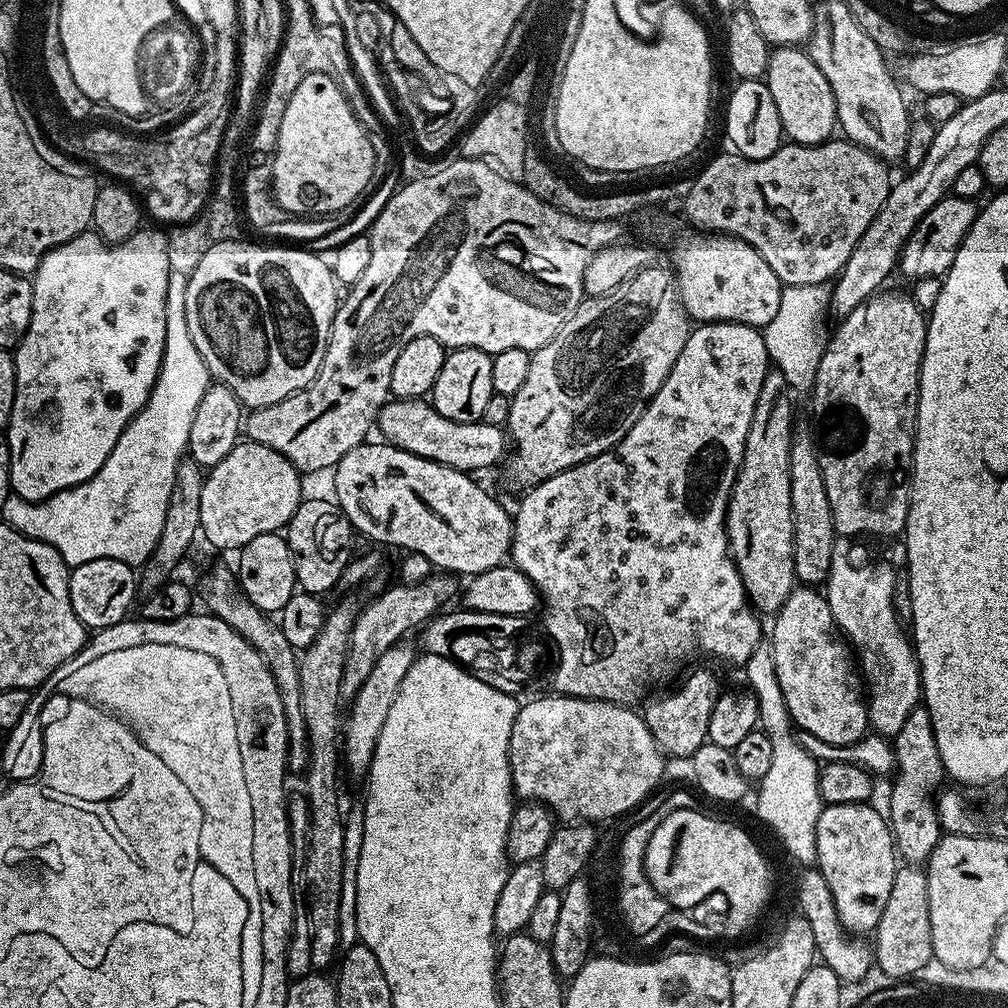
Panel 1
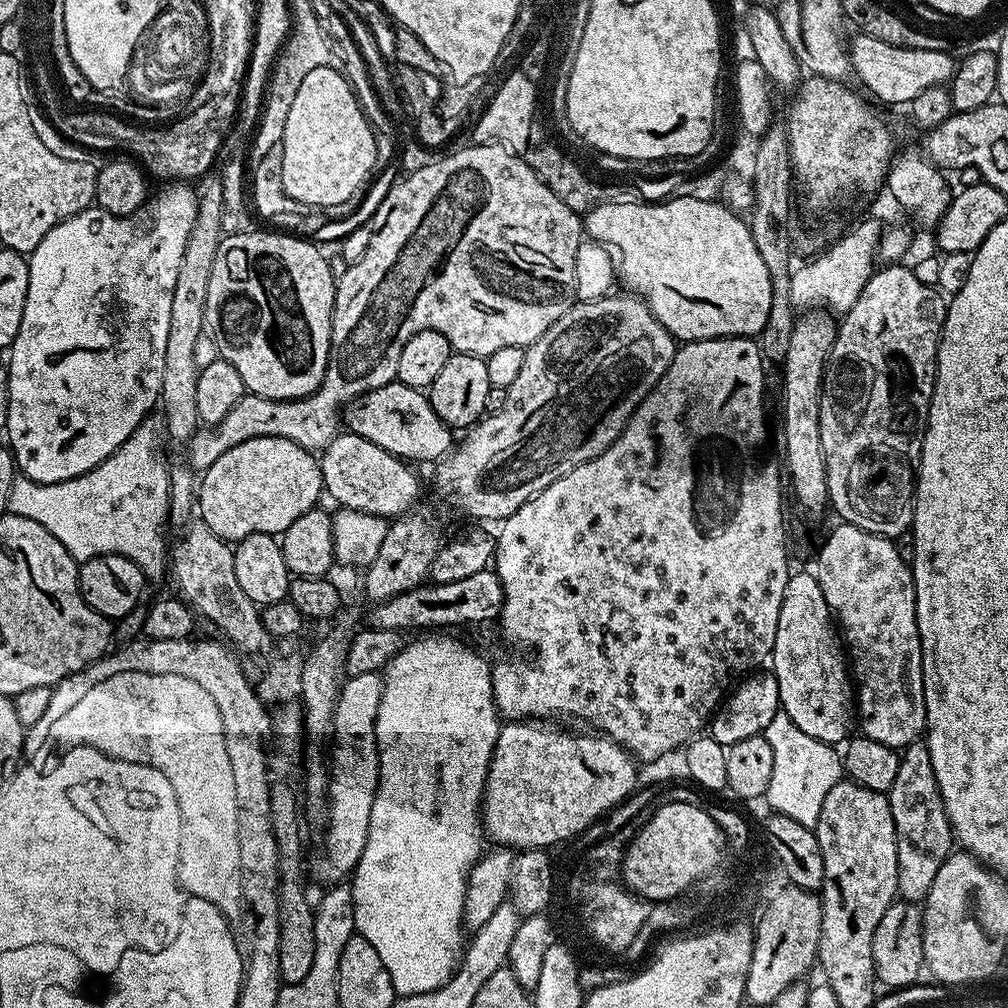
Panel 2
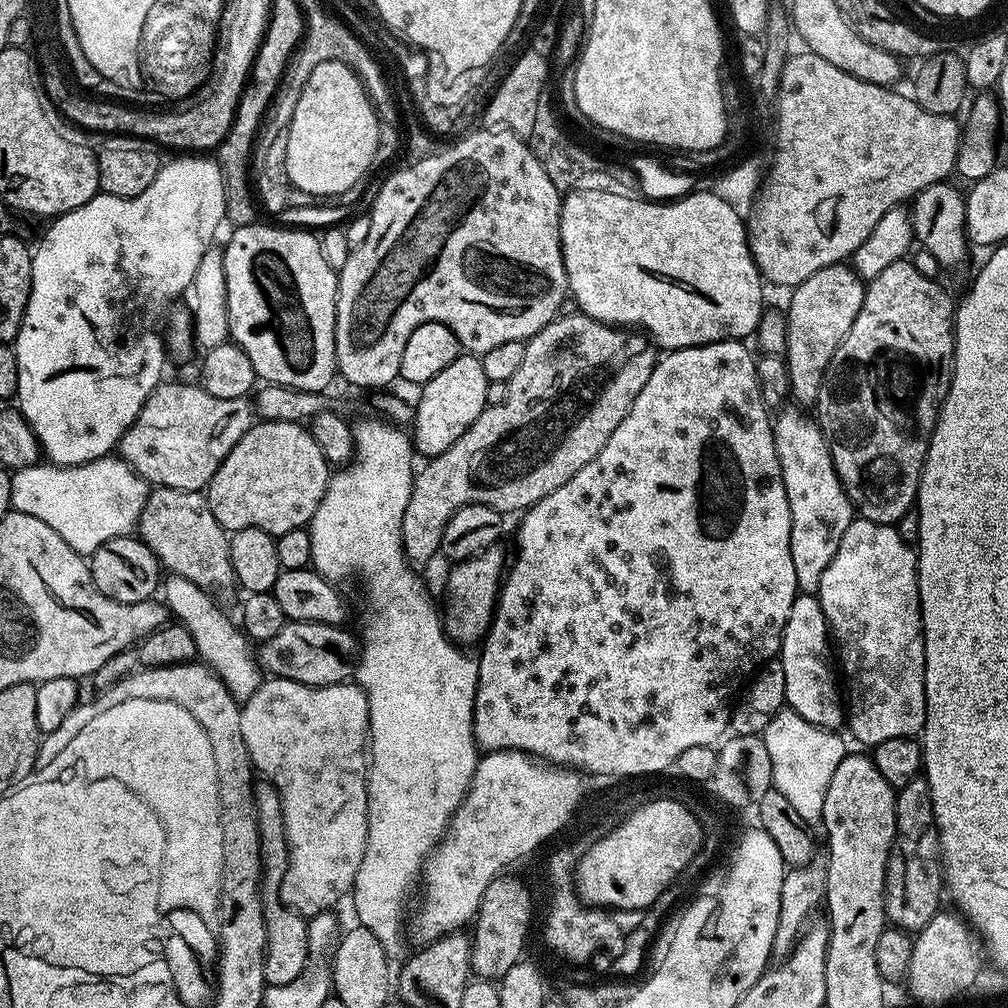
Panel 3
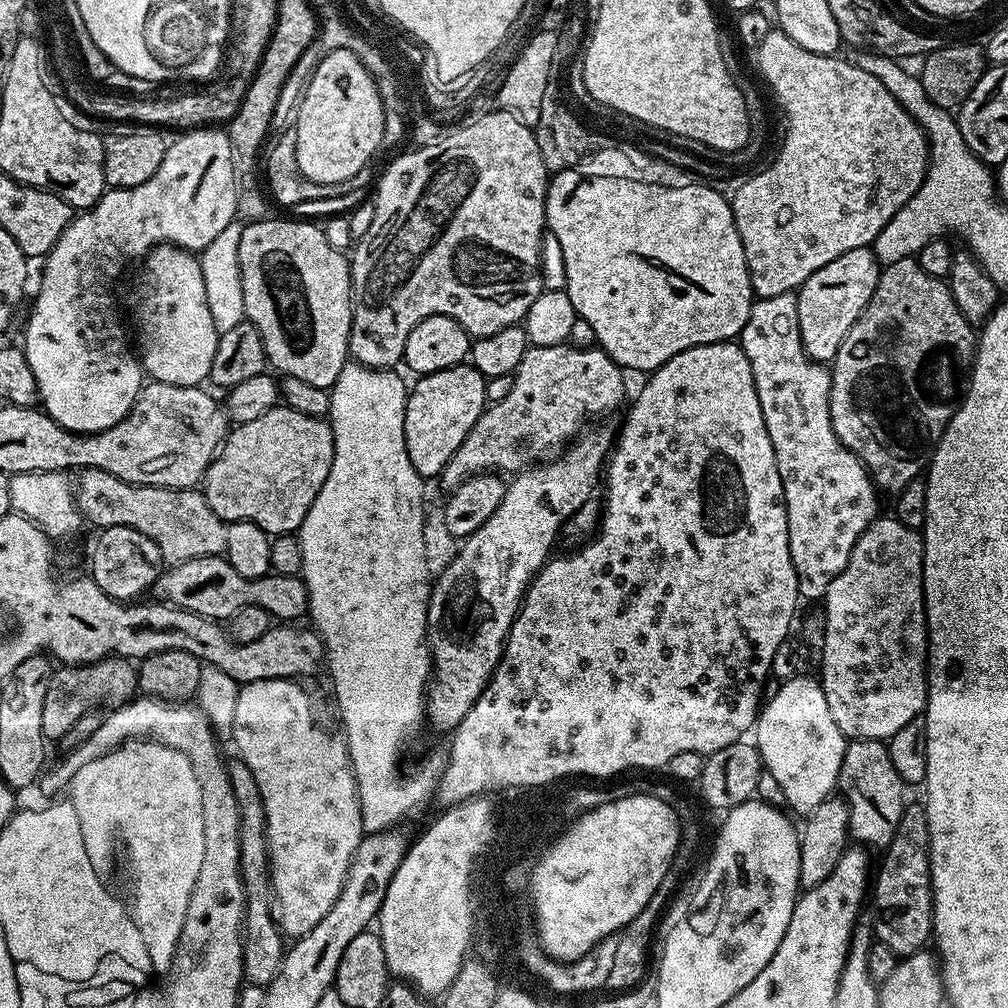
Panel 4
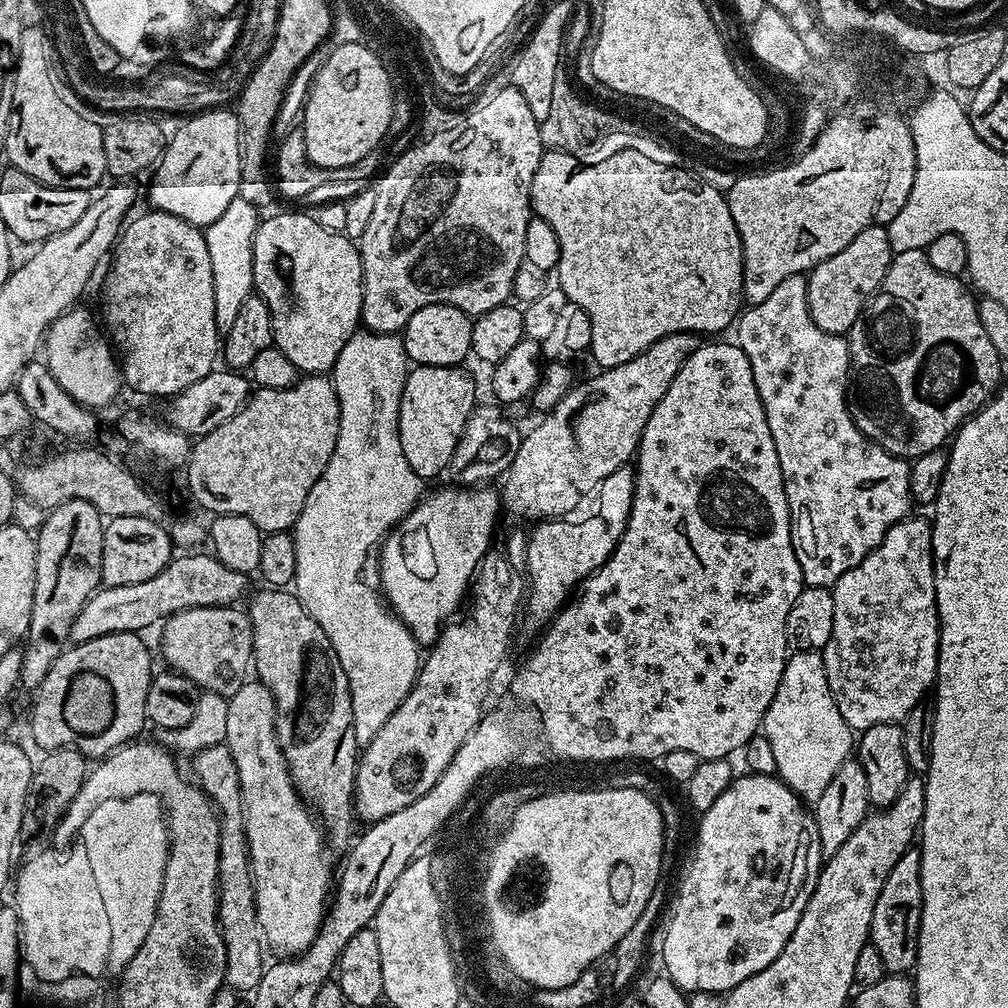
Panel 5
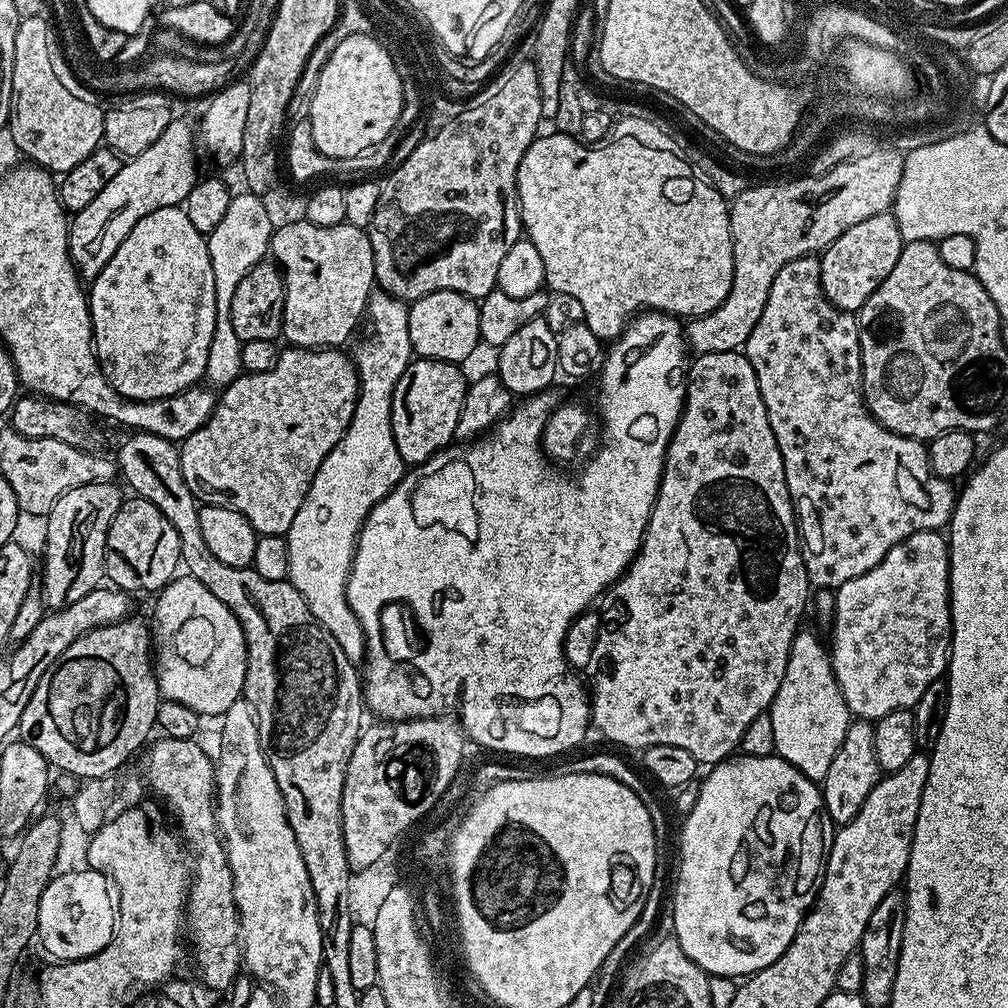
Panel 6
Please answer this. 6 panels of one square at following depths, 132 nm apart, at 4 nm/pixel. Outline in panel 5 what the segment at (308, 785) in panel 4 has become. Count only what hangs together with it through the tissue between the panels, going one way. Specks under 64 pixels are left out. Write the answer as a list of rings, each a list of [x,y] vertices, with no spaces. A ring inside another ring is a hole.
[[[246,682],[233,696],[227,697],[227,702],[224,743],[228,745],[234,758],[234,766],[238,766],[238,782],[244,803],[246,842],[250,854],[252,879],[256,885],[258,922],[267,947],[271,951],[273,948],[274,951],[280,952],[276,954],[281,957],[291,958],[306,952],[320,933],[320,926],[326,915],[326,905],[330,900],[334,868],[332,872],[331,866],[328,865],[329,849],[326,847],[325,833],[317,817],[296,793],[292,776],[288,773],[288,763],[284,761],[284,755],[278,746],[276,703],[270,690],[259,682]]]

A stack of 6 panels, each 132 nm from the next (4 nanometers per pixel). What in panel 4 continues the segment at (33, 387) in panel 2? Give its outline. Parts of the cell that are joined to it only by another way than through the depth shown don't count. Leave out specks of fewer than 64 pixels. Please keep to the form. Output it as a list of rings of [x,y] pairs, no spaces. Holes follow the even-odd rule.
[[[205,126],[177,135],[180,137],[169,143],[166,158],[162,158],[162,166],[158,166],[154,178],[146,178],[142,186],[105,191],[95,206],[73,215],[43,261],[44,277],[40,280],[28,325],[24,328],[22,347],[40,391],[38,400],[43,411],[67,432],[87,434],[114,426],[128,415],[146,383],[146,373],[137,353],[130,347],[129,337],[128,340],[124,337],[124,328],[116,313],[116,296],[112,287],[120,271],[131,260],[139,261],[147,256],[148,251],[158,244],[176,244],[188,252],[199,254],[214,242],[214,238],[218,238],[219,232],[237,219],[232,144],[228,141],[227,131],[220,129],[219,132],[218,129]]]

